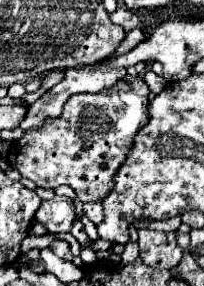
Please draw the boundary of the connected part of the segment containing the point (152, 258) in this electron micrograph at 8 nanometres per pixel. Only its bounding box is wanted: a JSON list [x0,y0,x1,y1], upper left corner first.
[139,228,183,268]

